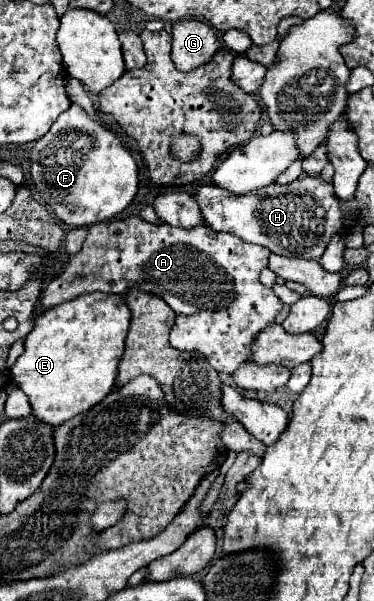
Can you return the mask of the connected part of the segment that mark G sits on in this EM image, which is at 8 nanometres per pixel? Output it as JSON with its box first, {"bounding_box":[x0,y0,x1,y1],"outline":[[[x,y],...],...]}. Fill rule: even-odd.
{"bounding_box":[171,19,221,71],"outline":[[[185,19],[173,23],[173,49],[171,59],[175,69],[191,71],[205,65],[221,47],[215,31],[197,19]]]}

